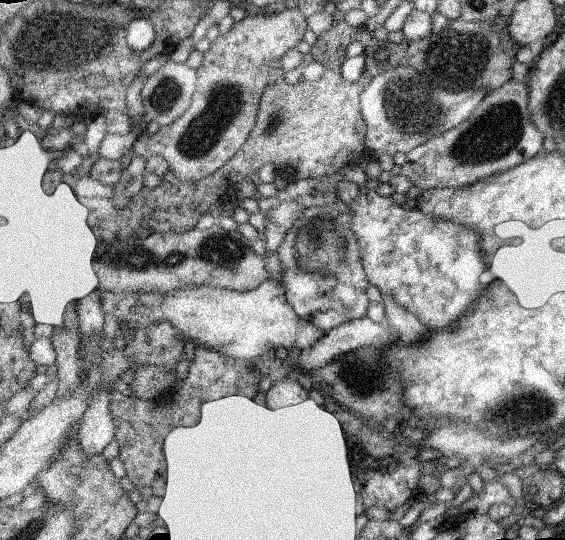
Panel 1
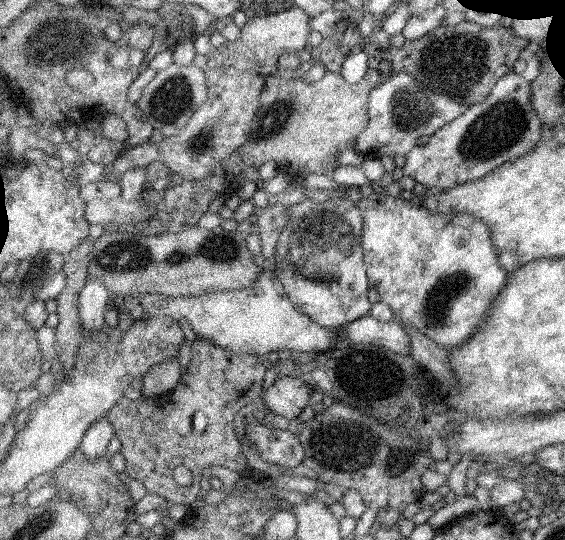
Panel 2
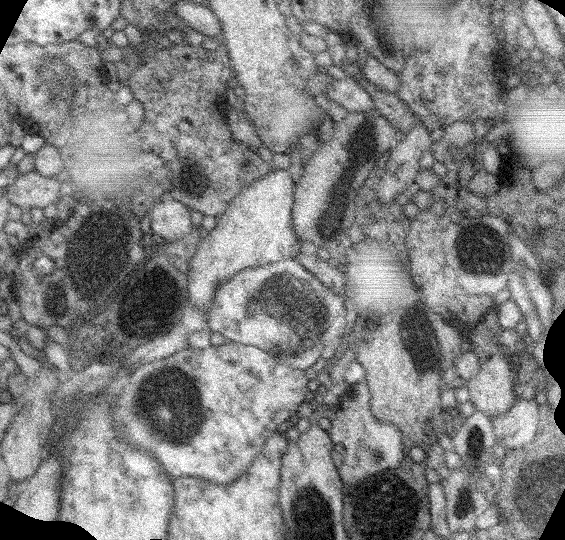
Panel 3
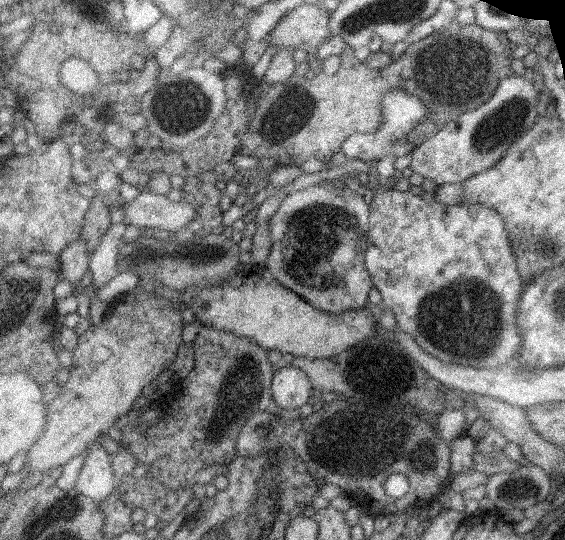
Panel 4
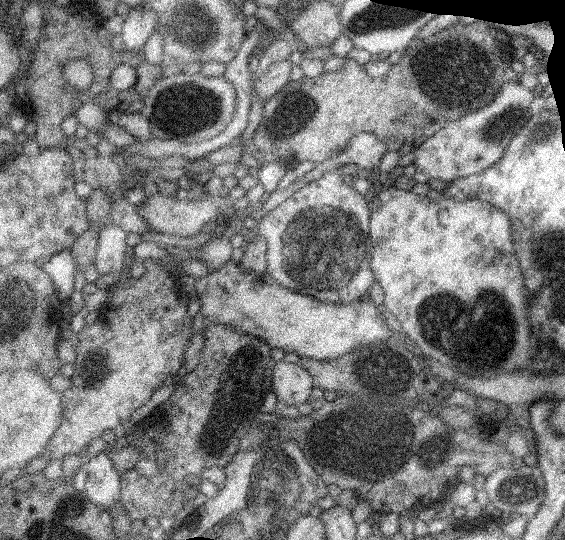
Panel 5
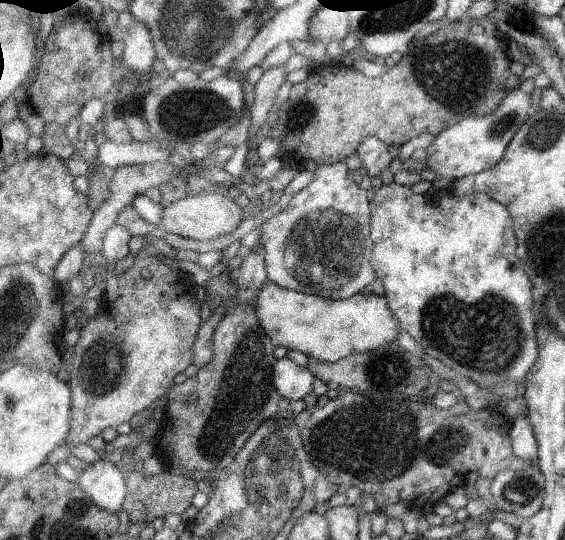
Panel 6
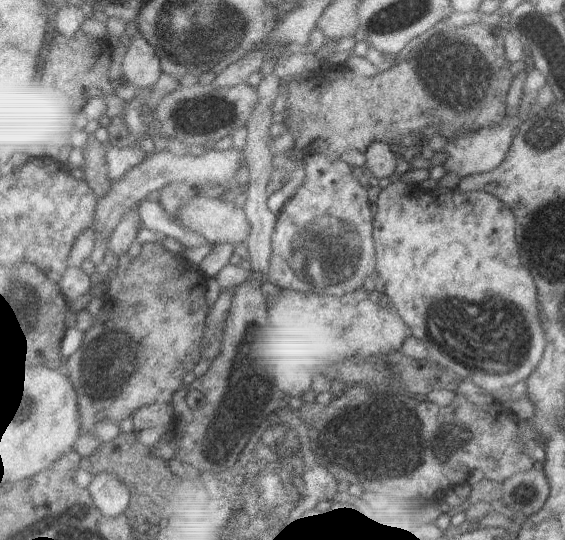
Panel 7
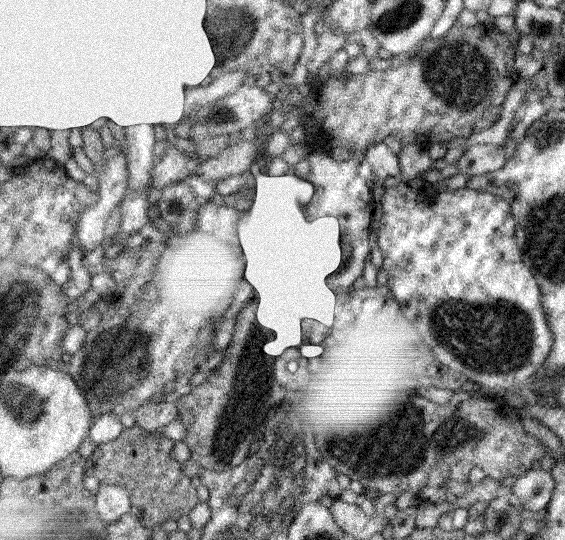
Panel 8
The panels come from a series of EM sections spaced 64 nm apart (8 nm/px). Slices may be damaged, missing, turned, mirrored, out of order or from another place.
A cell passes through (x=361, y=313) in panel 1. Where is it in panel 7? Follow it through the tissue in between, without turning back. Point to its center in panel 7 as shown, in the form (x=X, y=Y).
(x=323, y=241)

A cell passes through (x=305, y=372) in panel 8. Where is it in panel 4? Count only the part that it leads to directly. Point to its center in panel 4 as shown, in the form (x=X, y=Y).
(x=293, y=389)

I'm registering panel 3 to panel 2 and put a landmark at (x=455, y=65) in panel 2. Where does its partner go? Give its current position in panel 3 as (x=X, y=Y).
(x=387, y=517)

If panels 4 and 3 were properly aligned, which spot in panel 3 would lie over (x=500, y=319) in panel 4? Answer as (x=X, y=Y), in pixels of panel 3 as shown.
(x=140, y=442)

